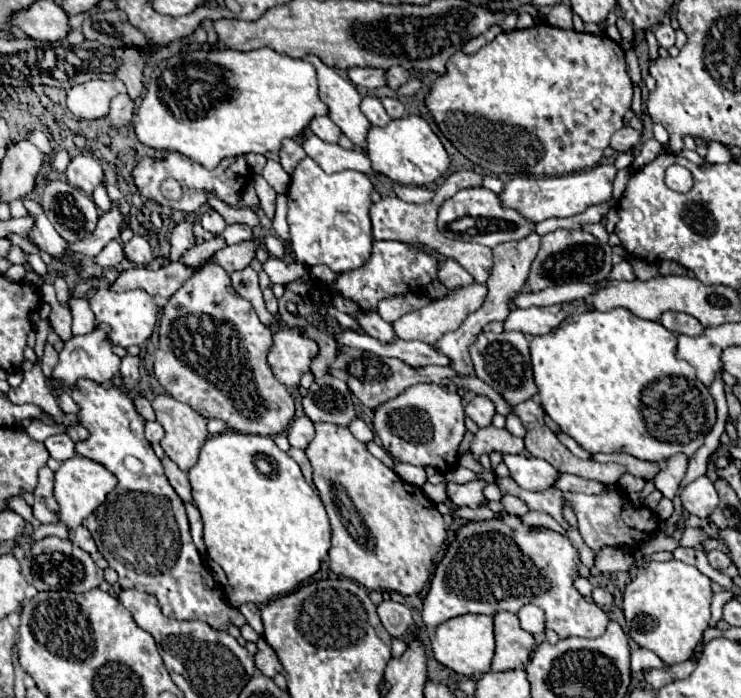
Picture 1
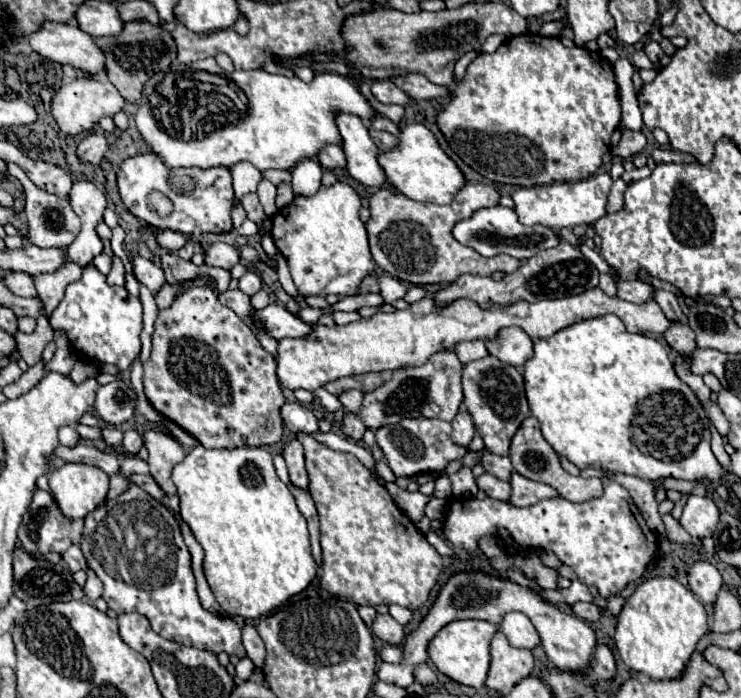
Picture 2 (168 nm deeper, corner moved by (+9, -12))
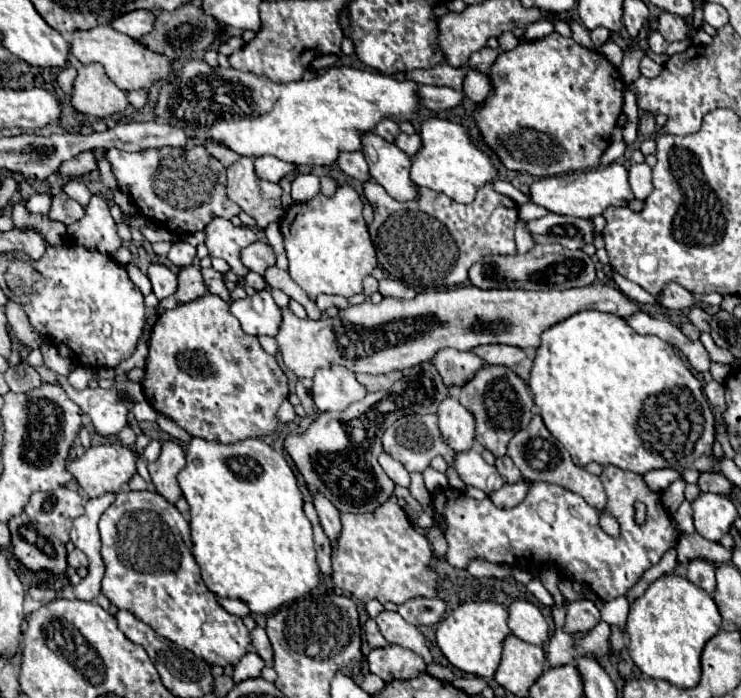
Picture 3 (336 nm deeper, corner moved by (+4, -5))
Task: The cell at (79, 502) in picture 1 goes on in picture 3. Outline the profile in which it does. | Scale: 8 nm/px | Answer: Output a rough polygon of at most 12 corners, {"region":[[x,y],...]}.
{"region":[[120,443],[90,447],[68,463],[92,499],[120,491],[136,457]]}

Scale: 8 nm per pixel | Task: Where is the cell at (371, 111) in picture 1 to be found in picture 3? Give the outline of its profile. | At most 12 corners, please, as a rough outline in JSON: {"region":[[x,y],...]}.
{"region":[[398,133],[394,143],[404,153],[420,149],[420,135]]}

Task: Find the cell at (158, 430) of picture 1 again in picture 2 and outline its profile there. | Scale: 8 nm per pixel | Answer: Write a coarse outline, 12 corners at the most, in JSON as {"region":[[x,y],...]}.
{"region":[[127,430],[121,446],[137,454],[143,438],[135,430]]}

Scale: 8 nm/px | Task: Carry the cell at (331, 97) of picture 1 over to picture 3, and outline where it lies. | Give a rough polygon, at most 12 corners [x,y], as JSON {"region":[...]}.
{"region":[[362,133],[370,177],[398,201],[416,199],[410,157]]}

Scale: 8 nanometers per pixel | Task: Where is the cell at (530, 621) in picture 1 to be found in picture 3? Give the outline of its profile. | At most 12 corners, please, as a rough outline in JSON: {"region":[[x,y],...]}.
{"region":[[516,599],[508,627],[526,643],[544,645],[548,623],[534,603]]}

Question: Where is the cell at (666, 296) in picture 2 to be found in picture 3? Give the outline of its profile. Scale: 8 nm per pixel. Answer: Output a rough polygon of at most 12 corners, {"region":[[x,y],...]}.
{"region":[[700,307],[688,309],[686,317],[700,331],[710,331],[710,315]]}

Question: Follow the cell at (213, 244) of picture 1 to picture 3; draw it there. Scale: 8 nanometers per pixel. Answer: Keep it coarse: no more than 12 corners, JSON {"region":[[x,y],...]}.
{"region":[[252,243],[240,251],[240,261],[258,275],[276,263],[268,243]]}

